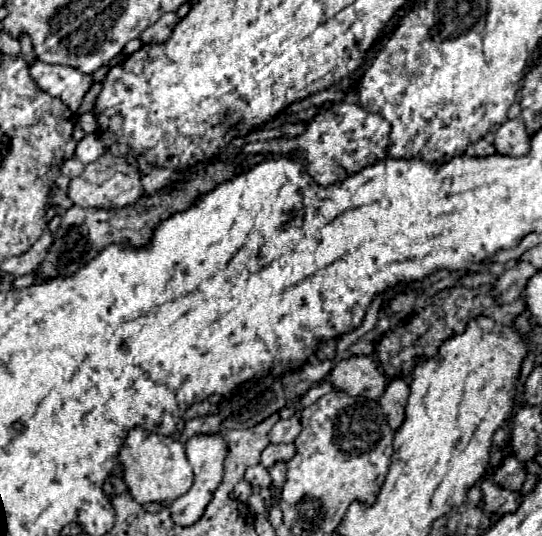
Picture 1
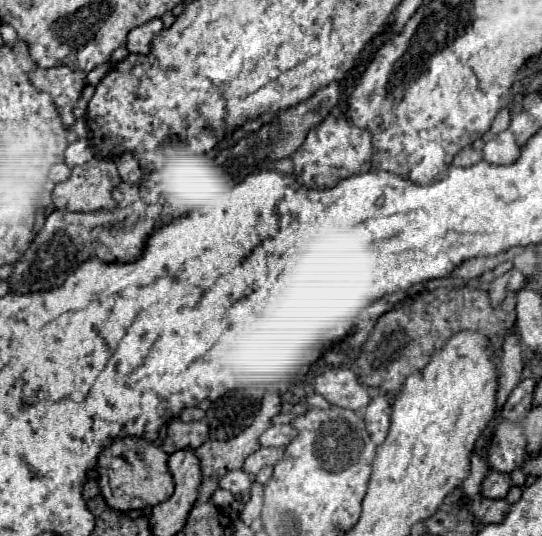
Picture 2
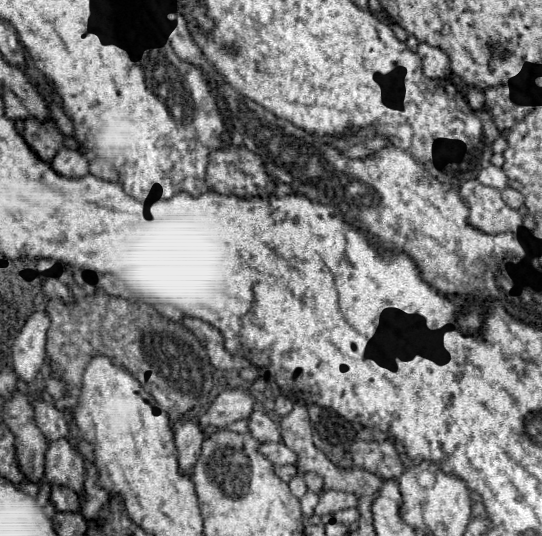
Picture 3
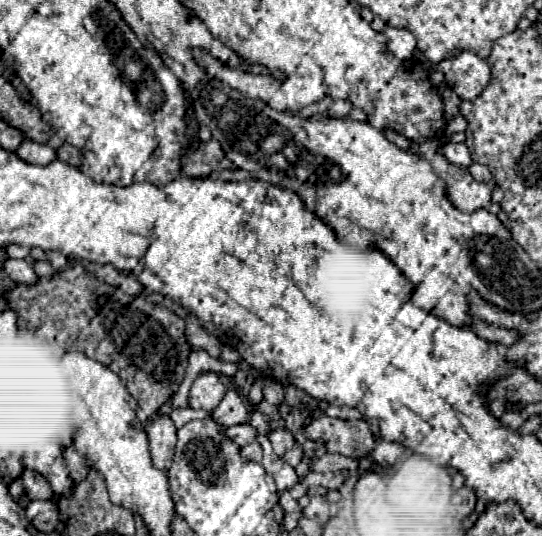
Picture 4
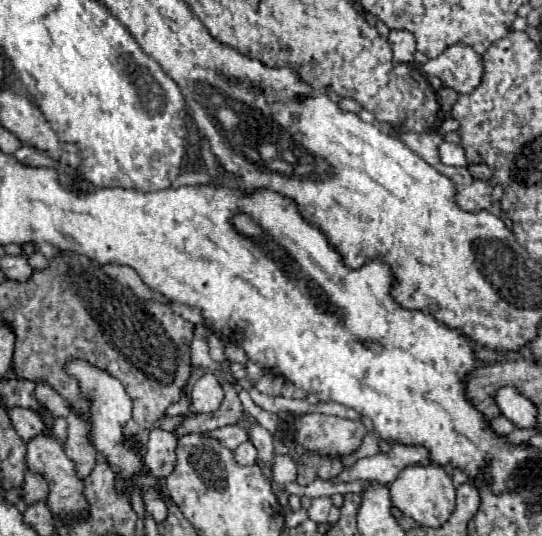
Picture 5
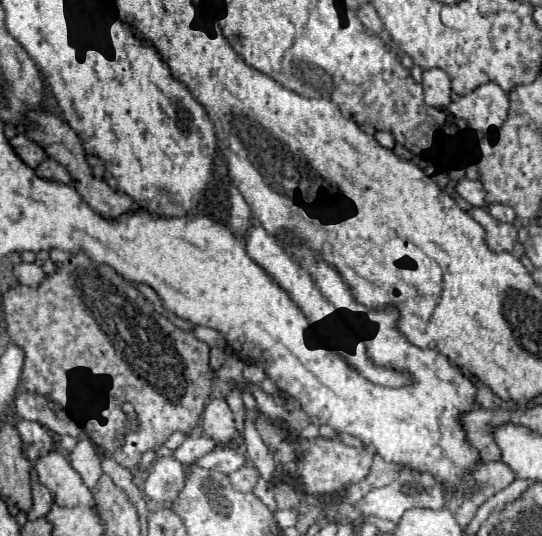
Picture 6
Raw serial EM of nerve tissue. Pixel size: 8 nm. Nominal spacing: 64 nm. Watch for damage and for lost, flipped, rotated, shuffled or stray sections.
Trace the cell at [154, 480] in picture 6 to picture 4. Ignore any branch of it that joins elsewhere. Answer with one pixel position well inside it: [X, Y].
[163, 436]

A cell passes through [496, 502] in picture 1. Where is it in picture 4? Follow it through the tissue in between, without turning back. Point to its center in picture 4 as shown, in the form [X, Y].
[43, 514]

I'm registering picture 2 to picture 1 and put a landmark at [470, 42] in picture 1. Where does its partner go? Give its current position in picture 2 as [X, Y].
[457, 51]

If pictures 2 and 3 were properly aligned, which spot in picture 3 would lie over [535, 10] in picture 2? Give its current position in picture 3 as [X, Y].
[42, 22]

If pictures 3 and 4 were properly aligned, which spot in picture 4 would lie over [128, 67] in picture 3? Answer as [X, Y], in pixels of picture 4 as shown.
[93, 52]

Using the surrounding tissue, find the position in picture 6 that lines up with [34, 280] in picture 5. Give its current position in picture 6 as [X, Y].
[52, 292]

